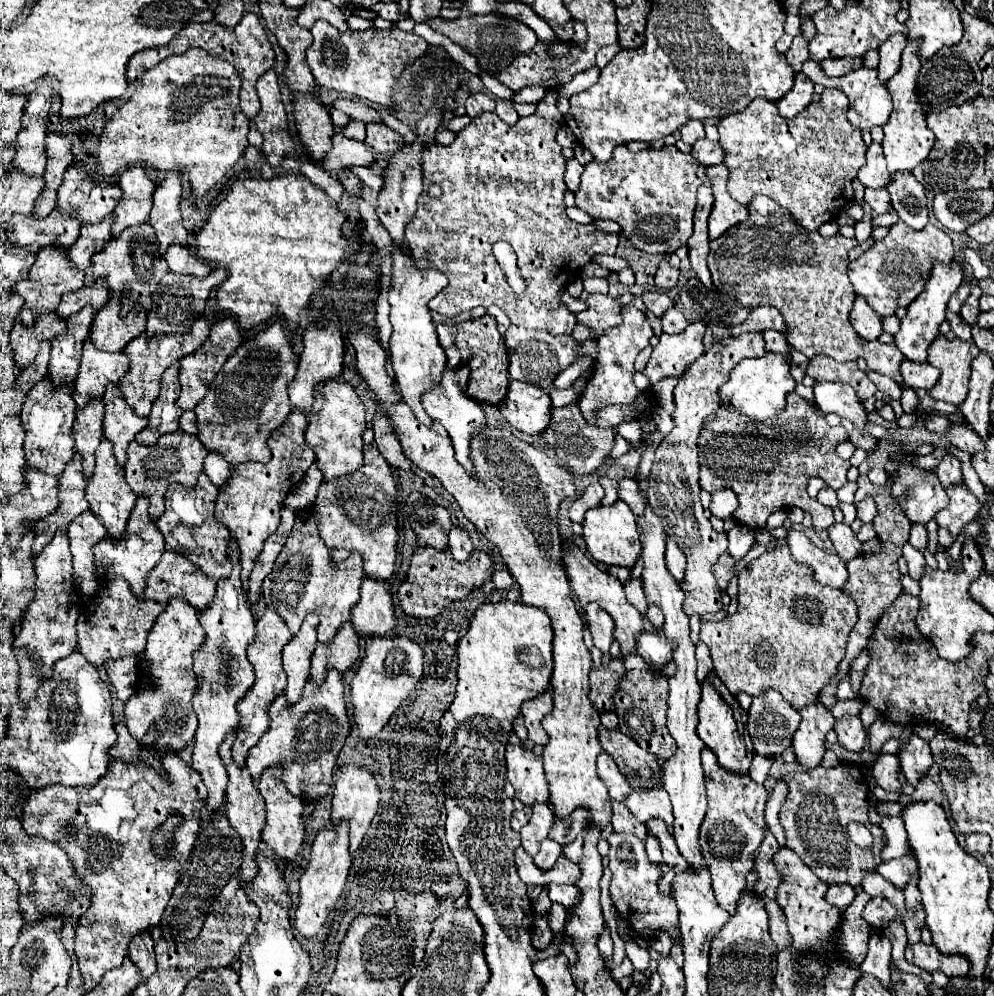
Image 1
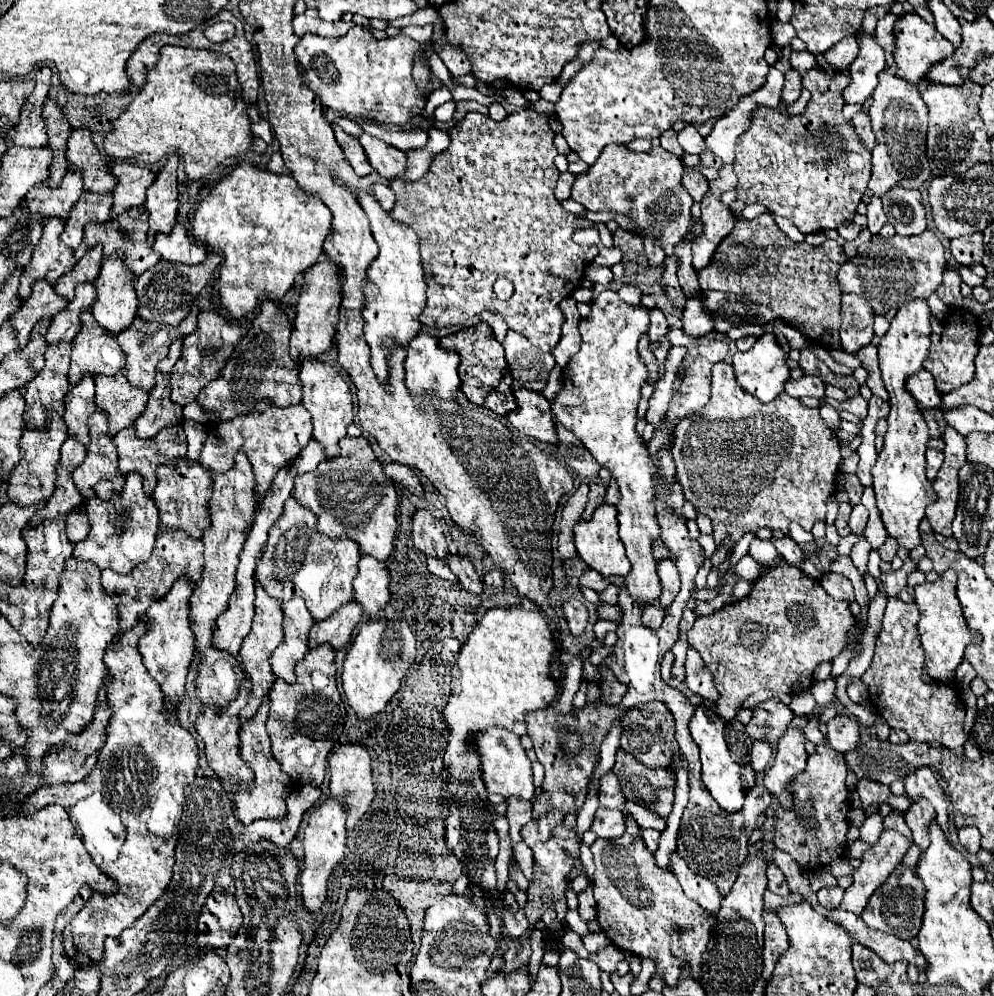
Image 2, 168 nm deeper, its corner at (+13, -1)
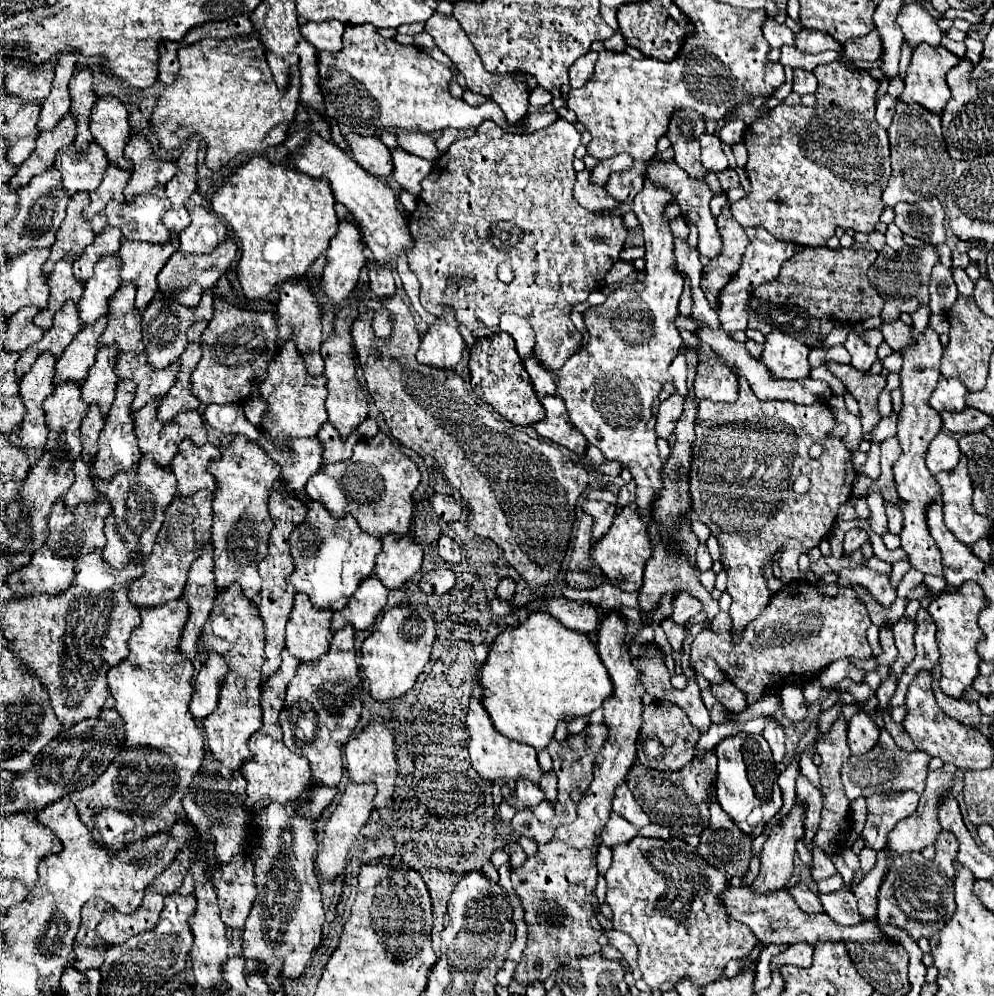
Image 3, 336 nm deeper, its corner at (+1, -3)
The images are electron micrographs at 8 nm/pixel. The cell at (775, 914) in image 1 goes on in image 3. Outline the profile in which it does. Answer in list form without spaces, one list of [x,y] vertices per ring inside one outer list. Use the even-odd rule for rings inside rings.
[[[797,943],[797,945],[789,945],[785,951],[781,951],[779,955],[775,955],[771,959],[771,969],[781,967],[781,965],[799,965],[799,967],[809,967],[813,957],[813,945],[809,943]]]

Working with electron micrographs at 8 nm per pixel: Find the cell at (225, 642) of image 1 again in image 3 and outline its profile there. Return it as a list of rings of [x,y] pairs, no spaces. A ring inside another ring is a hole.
[[[235,435],[229,447],[223,451],[217,463],[211,463],[211,473],[219,483],[219,491],[213,497],[213,527],[211,527],[211,545],[215,549],[215,585],[217,591],[225,591],[231,583],[239,583],[243,587],[245,597],[255,597],[261,591],[261,579],[257,573],[257,565],[267,555],[267,539],[271,531],[271,515],[269,515],[269,497],[275,479],[279,479],[279,465],[255,443],[251,443],[243,435]]]

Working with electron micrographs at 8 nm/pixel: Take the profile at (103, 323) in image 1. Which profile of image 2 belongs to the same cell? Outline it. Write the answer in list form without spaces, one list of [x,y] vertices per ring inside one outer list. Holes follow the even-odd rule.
[[[113,253],[111,257],[103,259],[101,273],[95,281],[97,287],[97,301],[91,307],[93,317],[99,321],[99,325],[111,333],[121,333],[131,325],[131,321],[137,315],[137,297],[135,297],[135,275],[127,269],[127,263],[123,261],[121,253]]]

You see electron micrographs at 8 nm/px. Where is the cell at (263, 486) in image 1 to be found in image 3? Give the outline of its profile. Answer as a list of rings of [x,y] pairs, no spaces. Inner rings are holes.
[[[287,341],[281,347],[279,355],[269,363],[267,379],[259,383],[259,393],[267,401],[267,411],[263,415],[259,431],[261,435],[267,435],[279,449],[289,449],[289,441],[293,439],[315,437],[321,425],[327,421],[325,379],[323,375],[319,379],[307,375],[303,367],[303,359],[295,349],[295,343],[291,341]]]

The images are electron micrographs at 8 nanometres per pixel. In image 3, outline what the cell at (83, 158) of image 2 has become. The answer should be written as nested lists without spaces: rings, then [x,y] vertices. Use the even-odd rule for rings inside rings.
[[[103,97],[95,101],[91,109],[89,129],[93,133],[93,141],[103,147],[107,161],[123,171],[129,171],[127,159],[123,157],[123,149],[129,141],[129,123],[127,123],[127,109],[119,99]]]

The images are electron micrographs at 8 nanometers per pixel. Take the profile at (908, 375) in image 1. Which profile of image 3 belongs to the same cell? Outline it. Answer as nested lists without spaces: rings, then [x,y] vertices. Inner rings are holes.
[[[939,379],[937,389],[933,391],[929,405],[935,411],[963,411],[965,409],[965,395],[967,389],[963,387],[963,383],[959,383],[959,379]]]

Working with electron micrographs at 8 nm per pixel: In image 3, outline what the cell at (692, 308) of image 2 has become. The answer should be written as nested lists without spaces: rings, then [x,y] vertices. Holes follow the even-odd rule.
[[[747,227],[747,237],[749,237],[749,245],[747,251],[743,255],[743,263],[741,269],[737,271],[737,275],[725,285],[725,289],[719,293],[719,321],[721,327],[727,333],[739,331],[739,329],[747,329],[747,299],[751,297],[749,291],[753,287],[759,287],[767,281],[773,281],[779,275],[779,267],[783,261],[787,261],[793,255],[795,243],[789,241],[779,241],[775,237],[771,237],[767,231],[763,231],[763,227]]]

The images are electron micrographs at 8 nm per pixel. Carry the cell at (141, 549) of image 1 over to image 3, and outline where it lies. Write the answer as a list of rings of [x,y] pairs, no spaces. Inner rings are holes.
[[[141,457],[135,475],[115,475],[111,481],[99,481],[93,477],[93,483],[111,501],[111,515],[105,519],[103,529],[107,537],[107,545],[103,547],[103,559],[111,567],[123,569],[131,563],[131,559],[149,557],[155,547],[157,533],[163,525],[165,509],[175,497],[175,475],[171,475],[171,469],[159,467],[153,459]]]

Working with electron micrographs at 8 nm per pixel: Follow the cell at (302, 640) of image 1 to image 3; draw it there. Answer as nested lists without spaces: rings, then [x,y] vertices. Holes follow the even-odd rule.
[[[297,593],[287,621],[287,651],[301,663],[315,663],[329,649],[327,637],[331,617],[331,611],[313,609],[307,595]]]

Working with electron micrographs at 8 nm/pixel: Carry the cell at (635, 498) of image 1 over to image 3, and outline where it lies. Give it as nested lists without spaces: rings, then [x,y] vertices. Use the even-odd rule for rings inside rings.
[[[629,481],[617,493],[617,507],[625,507],[627,503],[633,503],[633,501],[635,501],[635,483]]]

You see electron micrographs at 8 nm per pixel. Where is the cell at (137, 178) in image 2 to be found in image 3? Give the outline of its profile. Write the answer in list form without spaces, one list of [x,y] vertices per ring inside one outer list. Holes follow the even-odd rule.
[[[133,135],[125,147],[125,157],[131,161],[133,171],[131,179],[125,187],[125,199],[131,203],[137,195],[151,193],[155,187],[169,183],[169,179],[177,173],[175,161],[157,159],[151,153],[151,145],[143,139]]]

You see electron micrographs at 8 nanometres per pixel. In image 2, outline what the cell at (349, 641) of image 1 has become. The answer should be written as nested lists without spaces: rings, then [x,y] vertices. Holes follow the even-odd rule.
[[[349,601],[339,609],[339,613],[333,613],[331,617],[317,621],[309,633],[309,649],[315,649],[321,643],[331,643],[333,649],[345,647],[349,643],[351,633],[355,625],[363,619],[363,609],[359,609],[357,601]]]

